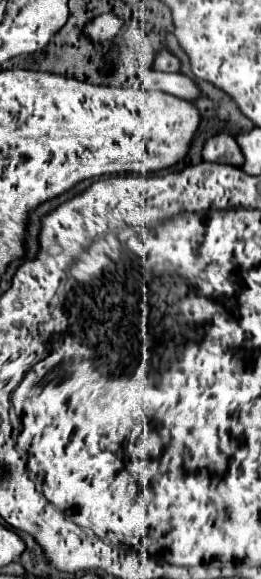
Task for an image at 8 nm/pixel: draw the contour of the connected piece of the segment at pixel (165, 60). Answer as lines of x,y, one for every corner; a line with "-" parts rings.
161,50
161,52
155,56
153,66
155,66
155,70
161,70
161,72
179,72
181,62
179,62
179,58
173,56
169,50

